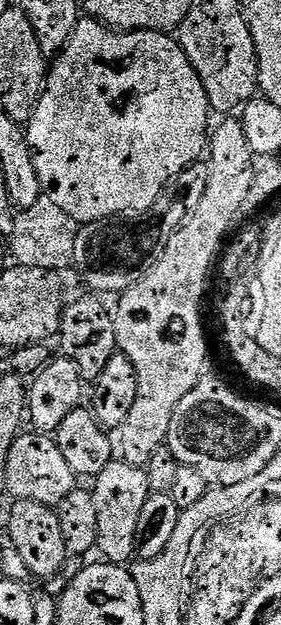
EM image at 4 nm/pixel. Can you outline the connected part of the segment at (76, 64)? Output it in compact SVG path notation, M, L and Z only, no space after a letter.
M81 17L69 36L68 43L63 50L55 55L56 62L47 67L44 80L44 90L36 101L36 106L26 123L28 147L32 150L34 160L34 172L38 172L40 181L40 193L54 202L67 216L72 216L79 224L85 222L97 222L103 218L131 215L134 213L143 215L153 209L165 190L169 189L171 180L179 179L180 175L189 166L201 161L206 147L210 142L210 122L208 126L208 114L210 107L206 88L202 88L202 80L198 80L198 72L190 64L186 52L182 52L179 41L171 33L159 30L114 30L110 26L98 22L94 18Z

